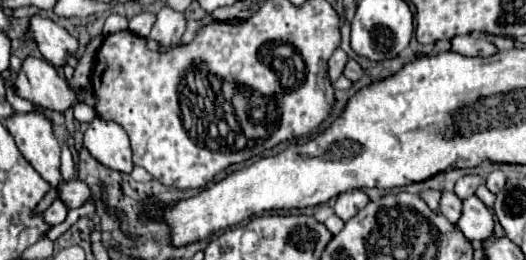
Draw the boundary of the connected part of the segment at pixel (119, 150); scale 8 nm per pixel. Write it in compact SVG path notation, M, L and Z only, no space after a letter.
M96 117L84 133L84 147L104 167L122 173L132 171L130 141L126 139L126 131L122 131L118 123L110 123Z

